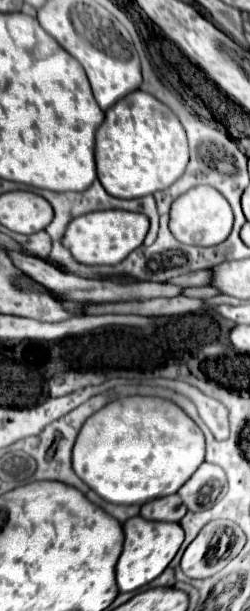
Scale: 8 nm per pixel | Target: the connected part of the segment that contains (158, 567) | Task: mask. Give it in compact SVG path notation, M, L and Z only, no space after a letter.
M140 515L130 517L124 523L124 533L126 533L124 551L122 551L118 565L116 565L116 581L118 581L118 589L122 593L140 589L142 585L156 579L168 567L168 563L174 559L176 551L180 549L182 541L184 541L184 533L182 533L182 527L178 523L146 521Z

